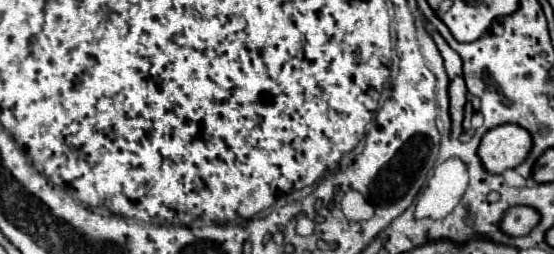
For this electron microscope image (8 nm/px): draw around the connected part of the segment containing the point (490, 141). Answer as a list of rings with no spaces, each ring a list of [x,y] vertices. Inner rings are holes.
[[[501,124],[499,128],[493,128],[489,130],[483,138],[481,138],[481,144],[479,144],[479,150],[477,150],[477,156],[483,164],[483,168],[491,174],[503,174],[505,170],[509,168],[517,168],[529,154],[531,150],[531,134],[517,126],[517,124]]]

